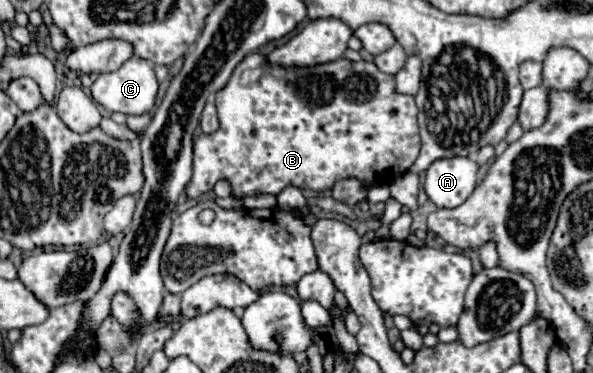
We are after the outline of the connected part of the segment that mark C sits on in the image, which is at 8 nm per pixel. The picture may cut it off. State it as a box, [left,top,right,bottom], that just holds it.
[90,56,158,114]

